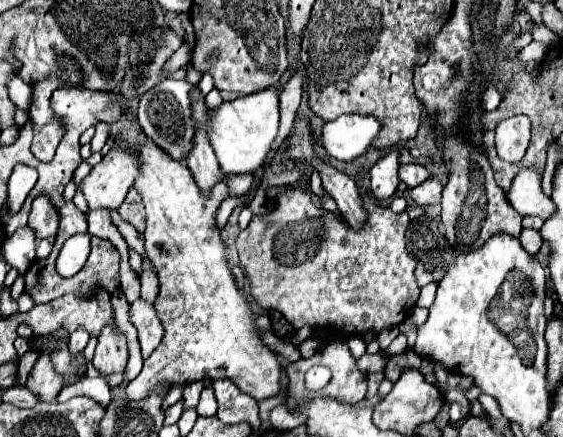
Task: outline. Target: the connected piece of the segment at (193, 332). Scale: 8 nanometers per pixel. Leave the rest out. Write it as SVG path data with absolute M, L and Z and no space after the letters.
M121 114L109 134L115 138L119 132L125 132L129 144L141 148L143 166L135 188L141 192L147 210L147 226L143 232L145 250L147 258L157 268L159 294L155 312L165 330L161 344L145 360L139 376L127 384L127 398L145 398L157 382L183 386L203 378L229 378L241 392L255 400L285 392L283 404L287 406L289 394L281 388L283 364L259 336L251 302L237 286L227 266L227 248L215 224L219 204L229 196L227 182L219 182L205 196L197 188L189 168L145 140L135 120Z

